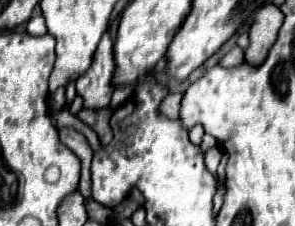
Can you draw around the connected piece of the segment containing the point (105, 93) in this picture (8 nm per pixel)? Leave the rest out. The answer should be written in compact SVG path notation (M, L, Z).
M104 31L102 39L98 43L98 49L94 51L88 71L82 73L76 81L76 91L78 91L78 95L84 97L84 107L102 109L102 107L110 105L112 71L114 71L112 39L110 39L110 33Z

